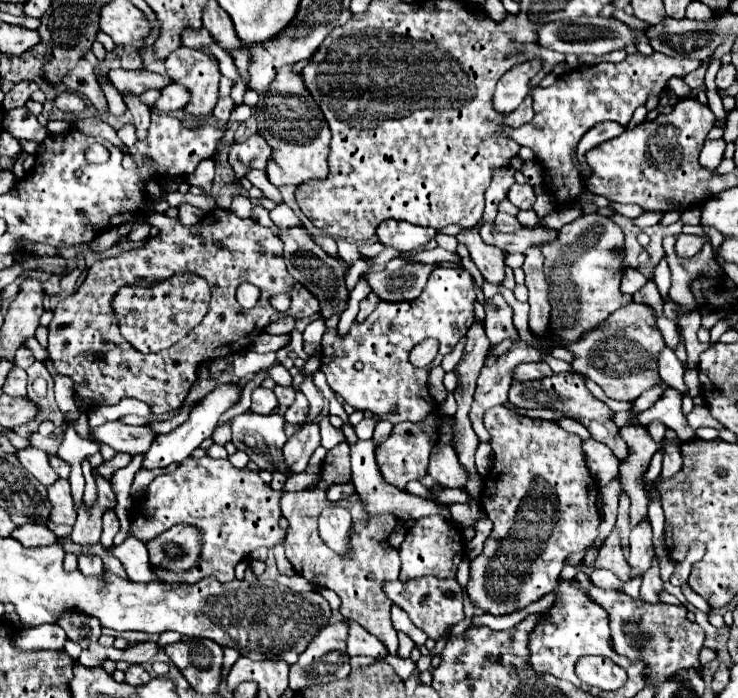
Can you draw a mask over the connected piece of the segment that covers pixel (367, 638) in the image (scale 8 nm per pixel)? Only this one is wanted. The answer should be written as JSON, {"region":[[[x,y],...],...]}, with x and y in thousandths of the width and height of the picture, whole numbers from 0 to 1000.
{"region":[[[469,887],[472,893],[472,930],[469,936],[474,941],[480,938],[499,938],[499,941],[523,941],[523,927],[507,913],[501,910],[496,901],[491,901],[482,890]]]}

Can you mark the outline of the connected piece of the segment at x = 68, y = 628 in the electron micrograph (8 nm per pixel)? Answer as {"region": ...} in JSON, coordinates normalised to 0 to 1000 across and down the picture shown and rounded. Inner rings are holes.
{"region":[[[84,875],[84,881],[79,881],[79,895],[89,904],[92,915],[108,921],[111,927],[136,915],[136,890],[111,875]]]}

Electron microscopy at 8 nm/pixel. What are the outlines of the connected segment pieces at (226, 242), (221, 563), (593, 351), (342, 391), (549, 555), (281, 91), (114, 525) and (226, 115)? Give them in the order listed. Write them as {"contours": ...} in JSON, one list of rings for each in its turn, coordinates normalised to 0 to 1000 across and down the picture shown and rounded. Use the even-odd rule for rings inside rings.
{"contours":[[[[287,299],[260,325],[249,325],[238,314],[217,305],[211,305],[211,311],[217,311],[217,334],[211,340],[201,340],[187,357],[130,374],[119,385],[108,414],[84,428],[73,443],[73,457],[65,468],[65,506],[79,534],[100,543],[103,572],[111,572],[117,580],[154,580],[168,569],[182,569],[195,574],[211,595],[236,589],[247,580],[268,543],[268,523],[298,511],[314,511],[322,503],[336,500],[366,460],[385,451],[407,457],[425,451],[434,443],[431,428],[390,394],[382,371],[382,345],[366,325],[355,325],[339,311],[328,314],[306,299]],[[247,388],[263,388],[282,400],[287,411],[285,446],[274,463],[236,497],[201,509],[184,503],[163,483],[149,434],[152,423],[165,408],[203,408]],[[325,405],[341,405],[352,414],[352,428],[344,443],[328,443],[320,431]],[[377,420],[393,423],[393,443],[388,448],[379,448],[366,437],[366,426]]],[[[252,658],[236,678],[217,681],[201,695],[192,735],[176,738],[176,766],[201,778],[220,761],[238,749],[257,749],[276,761],[274,781],[274,821],[230,821],[214,818],[222,835],[268,835],[279,824],[293,827],[298,835],[317,830],[317,812],[322,804],[333,801],[347,784],[371,784],[385,772],[385,761],[377,755],[379,744],[379,715],[382,703],[371,703],[366,695],[355,692],[347,675],[320,672],[309,658]]],[[[854,434],[832,446],[810,471],[797,474],[783,489],[767,494],[767,500],[778,509],[775,529],[808,546],[832,574],[846,574],[846,560],[848,574],[859,574],[878,554],[894,546],[892,511],[900,497],[900,483],[889,471],[889,446],[870,434]]],[[[591,383],[566,428],[545,434],[515,431],[499,457],[491,463],[480,460],[469,480],[461,480],[458,471],[444,471],[436,483],[434,532],[442,537],[450,560],[480,586],[501,586],[528,606],[572,606],[583,595],[591,595],[593,586],[591,572],[580,560],[580,532],[588,523],[566,529],[553,517],[553,506],[569,489],[588,483],[596,489],[596,500],[588,514],[593,523],[640,466],[642,428],[640,394],[631,385]]],[[[683,580],[667,583],[656,593],[656,612],[667,623],[667,646],[669,646],[669,666],[667,675],[659,681],[656,701],[650,709],[653,729],[659,729],[661,744],[669,749],[667,766],[659,772],[653,792],[637,807],[637,832],[631,850],[642,870],[678,884],[691,881],[696,875],[713,872],[718,864],[734,858],[745,847],[756,841],[759,818],[767,812],[767,801],[775,792],[794,789],[802,775],[810,769],[813,735],[810,735],[810,695],[805,692],[799,672],[797,672],[797,698],[791,689],[791,678],[786,669],[786,649],[789,629],[778,620],[764,617],[753,603],[740,600],[721,600],[686,586]],[[707,709],[715,741],[707,741]]],[[[385,96],[377,102],[366,128],[352,136],[347,150],[350,191],[366,205],[369,222],[360,239],[360,251],[371,265],[407,265],[420,256],[442,256],[447,248],[444,219],[447,219],[447,185],[425,148],[420,133],[415,130],[404,105],[396,96]]],[[[149,729],[149,732],[141,735],[138,744],[141,744],[141,764],[138,764],[136,778],[138,778],[141,784],[152,784],[152,772],[154,772],[154,766],[157,766],[160,758],[163,758],[163,752],[160,752],[160,741],[157,741],[154,729]]],[[[306,139],[306,142],[295,142],[295,148],[293,148],[287,165],[295,170],[295,176],[304,179],[304,176],[309,176],[314,156],[317,156],[317,145],[314,145],[312,139]]]]}

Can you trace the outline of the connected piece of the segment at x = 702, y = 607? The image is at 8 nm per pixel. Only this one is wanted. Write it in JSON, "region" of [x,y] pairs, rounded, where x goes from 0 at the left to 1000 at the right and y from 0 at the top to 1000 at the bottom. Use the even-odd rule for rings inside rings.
{"region":[[[932,837],[924,838],[923,845],[930,855],[931,862],[939,870],[957,880],[962,875],[963,871],[959,867],[958,861],[949,855],[949,852],[942,850]]]}

